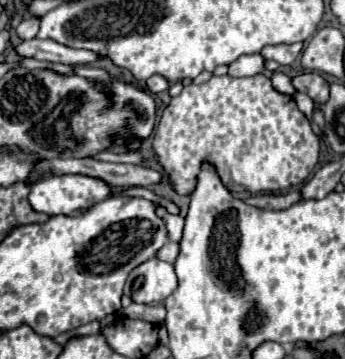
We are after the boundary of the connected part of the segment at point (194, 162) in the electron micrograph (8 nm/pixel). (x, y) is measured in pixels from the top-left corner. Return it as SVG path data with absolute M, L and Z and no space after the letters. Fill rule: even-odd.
M224 75L224 77L210 77L210 79L208 79L206 83L202 83L202 85L194 85L194 83L192 83L192 85L186 85L180 95L172 97L172 101L168 103L168 107L164 109L164 113L162 113L162 117L160 117L160 123L158 123L156 129L154 129L154 145L152 145L152 149L154 149L154 155L156 155L158 163L160 163L162 169L164 169L166 181L168 181L170 185L173 185L172 189L174 189L178 195L184 195L184 197L186 197L186 195L192 195L196 188L197 176L203 163L210 163L210 165L216 169L220 181L224 183L224 187L226 187L230 193L252 193L252 195L256 195L256 193L276 193L276 191L284 191L284 189L290 189L290 187L296 187L296 185L304 183L304 181L308 179L308 175L314 171L316 163L318 163L320 139L314 135L308 117L296 107L296 101L294 101L290 95L278 93L278 91L272 87L272 83L270 83L270 79L268 79L266 75L254 75L254 77L244 77L244 79L234 79L234 77L230 77L230 75ZM174 113L216 113L216 115L176 115L176 123L174 123Z

